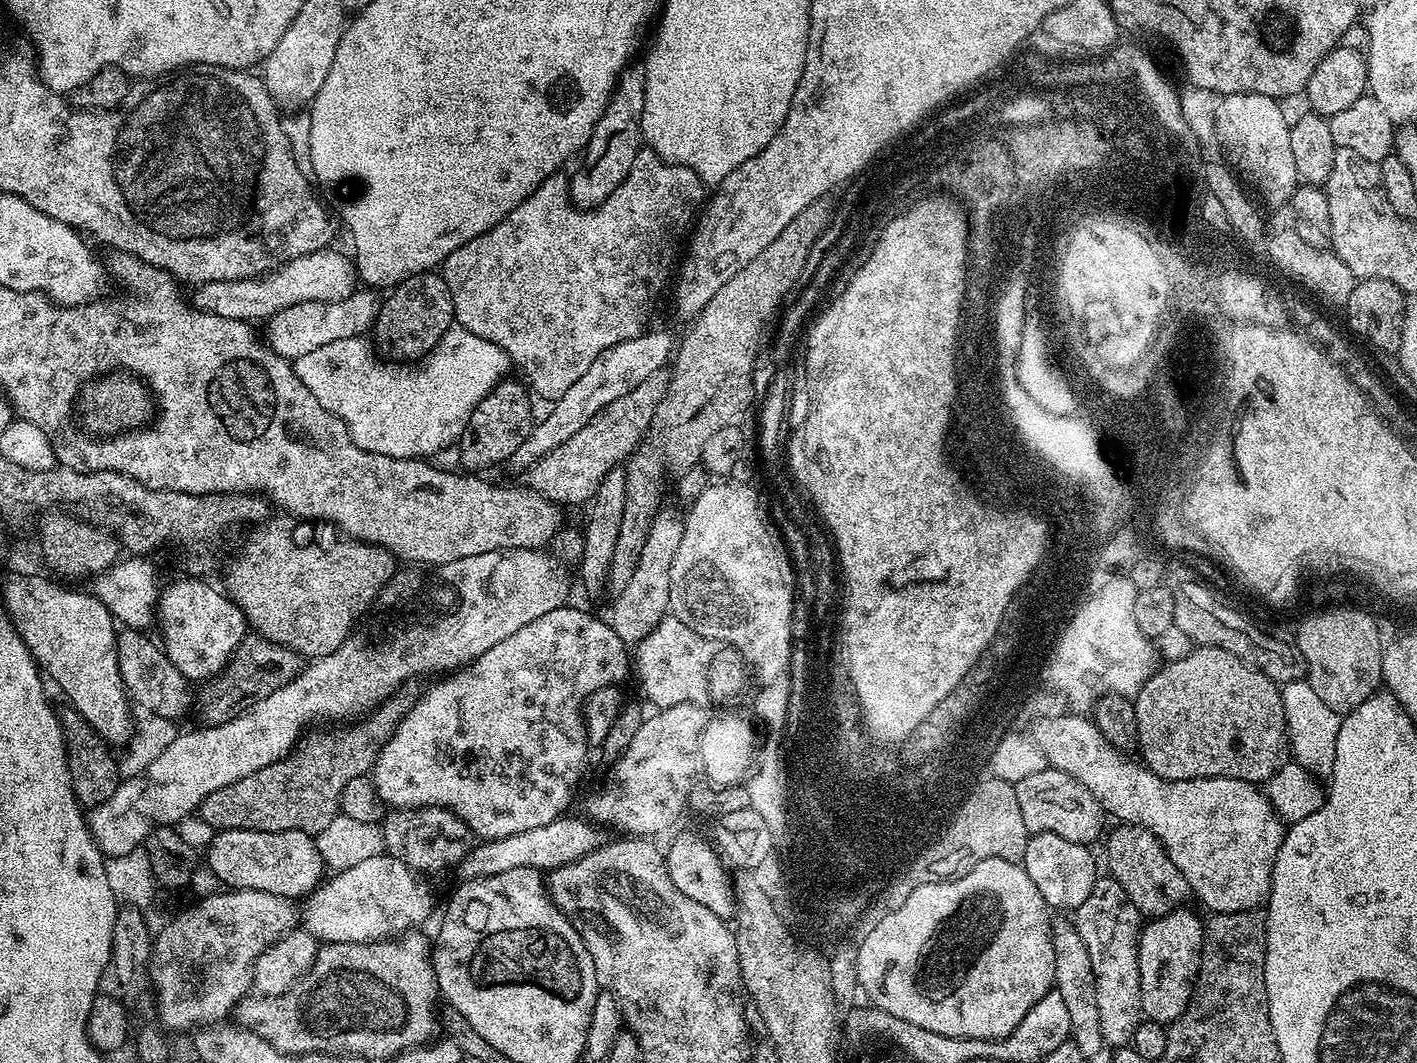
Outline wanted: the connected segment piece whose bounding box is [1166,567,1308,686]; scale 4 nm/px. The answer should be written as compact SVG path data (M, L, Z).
M1169 567L1166 587L1174 598L1174 624L1192 639L1193 645L1226 650L1281 686L1307 677L1306 658L1302 658L1302 650L1291 635L1283 636L1276 632L1271 636L1263 632L1246 613L1236 608L1223 608L1216 602L1213 590L1200 584L1199 578L1190 569Z

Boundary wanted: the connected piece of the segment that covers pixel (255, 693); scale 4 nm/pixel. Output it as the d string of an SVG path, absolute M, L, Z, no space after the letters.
M255 634L245 635L241 645L232 654L223 672L219 672L203 685L200 692L200 716L205 725L224 724L262 704L274 690L282 690L299 674L302 667L301 657Z

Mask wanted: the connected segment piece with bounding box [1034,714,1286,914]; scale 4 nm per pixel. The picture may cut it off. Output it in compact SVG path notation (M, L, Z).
M1084 714L1075 719L1045 719L1044 723L1034 726L1034 735L1039 737L1045 752L1052 757L1054 768L1086 786L1101 809L1113 816L1113 821L1137 824L1154 833L1158 842L1162 842L1170 862L1174 862L1182 878L1186 878L1189 893L1197 896L1209 908L1209 913L1250 912L1267 901L1272 890L1272 867L1284 841L1286 828L1279 813L1257 785L1225 776L1208 776L1205 780L1162 778L1145 768L1143 763L1127 760L1124 757L1127 755L1106 742L1095 723Z

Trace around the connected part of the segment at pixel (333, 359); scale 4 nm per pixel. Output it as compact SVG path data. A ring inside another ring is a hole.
M453 326L442 334L442 338L424 357L419 366L392 366L396 368L384 368L383 364L376 360L377 353L374 351L371 343L367 344L367 339L355 336L354 338L342 338L334 342L328 342L326 346L318 346L318 350L312 350L310 354L304 354L302 358L294 362L294 376L304 383L304 388L325 408L328 412L333 412L342 423L348 427L348 432L352 435L352 440L364 452L373 452L373 457L387 458L390 460L415 460L417 458L432 458L435 452L440 452L443 448L448 448L459 441L464 433L466 422L470 414L486 398L486 394L491 388L505 379L507 368L510 368L510 361L507 355L496 344L491 344L488 340L478 338L473 332L467 332L466 329L459 326Z

